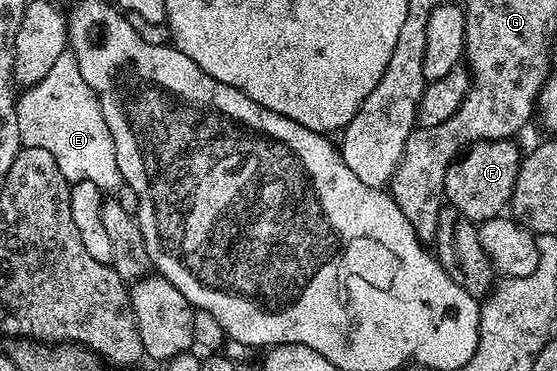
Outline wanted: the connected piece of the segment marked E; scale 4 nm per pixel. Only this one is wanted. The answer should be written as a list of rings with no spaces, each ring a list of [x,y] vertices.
[[[66,50],[48,74],[18,95],[17,117],[22,145],[48,150],[59,170],[63,170],[63,178],[73,184],[84,180],[95,182],[102,190],[116,190],[122,184],[121,171],[115,162],[115,142],[107,130],[101,103],[95,90],[87,86],[72,51]]]

